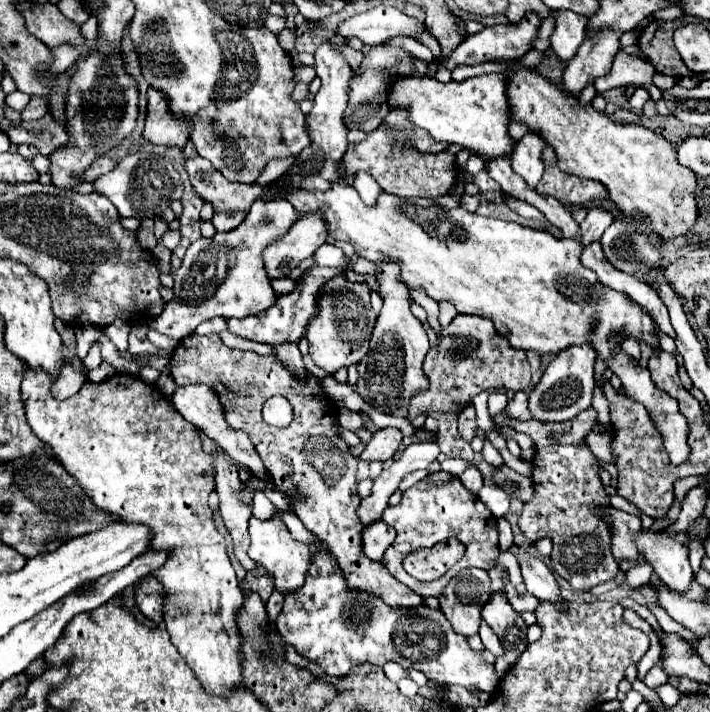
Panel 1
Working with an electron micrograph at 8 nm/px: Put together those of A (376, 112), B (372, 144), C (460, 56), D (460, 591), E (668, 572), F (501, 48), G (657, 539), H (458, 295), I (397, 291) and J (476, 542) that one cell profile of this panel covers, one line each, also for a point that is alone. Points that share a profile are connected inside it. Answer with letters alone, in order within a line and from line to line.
A
B
C F
D
E G
H
I
J

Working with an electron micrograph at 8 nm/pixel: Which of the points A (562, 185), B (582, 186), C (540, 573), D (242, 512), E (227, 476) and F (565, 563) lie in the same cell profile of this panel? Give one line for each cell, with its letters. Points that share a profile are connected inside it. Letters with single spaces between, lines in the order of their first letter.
A B
C
D E
F

